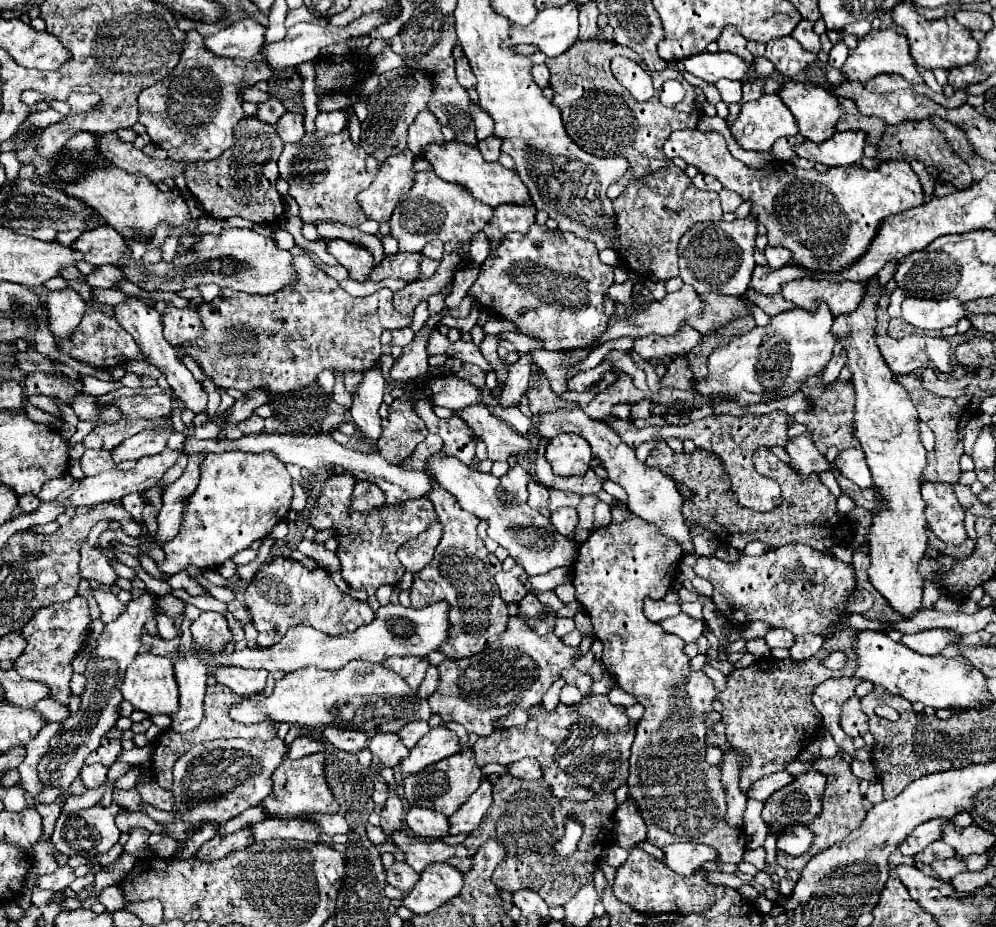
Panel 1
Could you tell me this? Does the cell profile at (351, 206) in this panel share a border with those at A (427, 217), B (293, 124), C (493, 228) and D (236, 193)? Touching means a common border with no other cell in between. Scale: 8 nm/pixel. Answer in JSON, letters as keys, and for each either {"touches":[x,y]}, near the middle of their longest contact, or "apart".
{"A":"apart","B":{"touches":[295,141]},"C":"apart","D":{"touches":[278,159]}}

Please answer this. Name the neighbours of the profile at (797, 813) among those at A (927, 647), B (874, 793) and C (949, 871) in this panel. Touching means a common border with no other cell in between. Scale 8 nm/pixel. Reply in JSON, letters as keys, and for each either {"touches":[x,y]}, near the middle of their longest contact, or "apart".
{"A":"apart","B":"apart","C":"apart"}

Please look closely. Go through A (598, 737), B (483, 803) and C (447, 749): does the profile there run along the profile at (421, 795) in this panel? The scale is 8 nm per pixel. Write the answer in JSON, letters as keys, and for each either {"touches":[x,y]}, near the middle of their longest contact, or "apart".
{"A":{"touches":[475,759]},"B":{"touches":[468,798]},"C":{"touches":[433,762]}}

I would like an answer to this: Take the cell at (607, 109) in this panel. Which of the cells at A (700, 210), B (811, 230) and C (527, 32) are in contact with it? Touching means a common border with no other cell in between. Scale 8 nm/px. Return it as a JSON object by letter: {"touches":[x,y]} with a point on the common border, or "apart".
{"A":{"touches":[640,180]},"B":{"touches":[669,136]},"C":{"touches":[562,52]}}

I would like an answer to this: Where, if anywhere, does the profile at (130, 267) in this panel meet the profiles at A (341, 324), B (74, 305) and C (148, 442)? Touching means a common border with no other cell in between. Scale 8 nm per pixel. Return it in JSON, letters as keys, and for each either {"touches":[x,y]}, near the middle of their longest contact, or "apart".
{"A":{"touches":[268,293]},"B":"apart","C":"apart"}

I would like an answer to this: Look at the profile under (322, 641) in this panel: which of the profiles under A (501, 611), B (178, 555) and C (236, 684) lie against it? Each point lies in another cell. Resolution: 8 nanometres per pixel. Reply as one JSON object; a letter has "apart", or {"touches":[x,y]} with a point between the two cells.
{"A":{"touches":[447,616]},"B":"apart","C":{"touches":[241,666]}}

